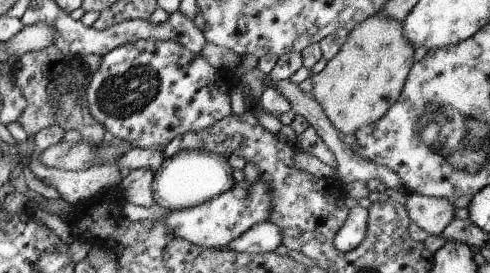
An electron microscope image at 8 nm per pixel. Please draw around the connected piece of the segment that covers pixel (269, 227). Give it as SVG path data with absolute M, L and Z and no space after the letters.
M267 220L253 225L224 248L240 253L261 254L274 251L281 242L278 226Z

